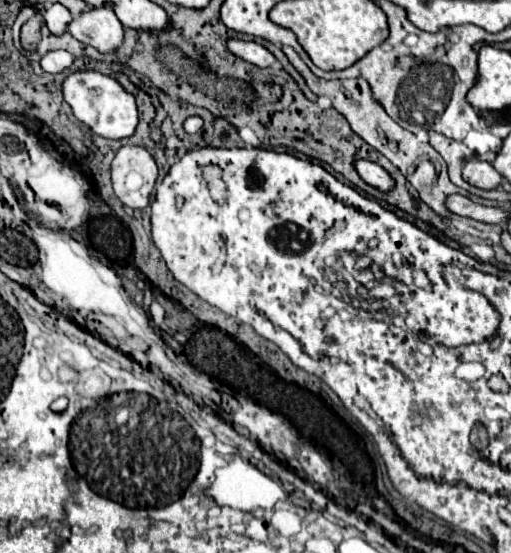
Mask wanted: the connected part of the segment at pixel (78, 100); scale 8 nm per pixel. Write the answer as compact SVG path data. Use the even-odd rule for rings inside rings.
M95 70L71 72L63 80L63 96L65 96L65 102L71 106L73 114L85 126L89 126L97 136L111 138L111 140L123 140L123 138L131 137L135 132L138 124L135 96L129 94L115 78L95 72Z

